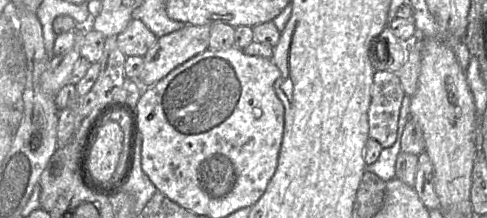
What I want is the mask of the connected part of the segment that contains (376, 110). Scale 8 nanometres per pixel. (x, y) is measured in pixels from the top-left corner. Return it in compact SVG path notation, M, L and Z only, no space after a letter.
M375 71L368 109L368 134L383 148L395 142L404 95L397 73Z

